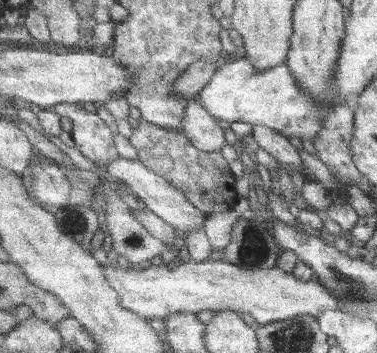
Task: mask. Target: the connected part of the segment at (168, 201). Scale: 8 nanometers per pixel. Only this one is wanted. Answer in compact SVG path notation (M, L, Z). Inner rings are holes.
M119 158L104 171L111 176L111 179L113 178L113 181L120 179L121 186L128 186L132 194L135 197L139 197L146 204L146 209L153 211L161 219L170 223L181 234L199 231L199 229L205 230L204 223L209 215L203 212L203 210L199 210L193 204L193 201L187 198L185 193L177 190L177 188L173 188L165 178L147 168L141 163L141 160Z

